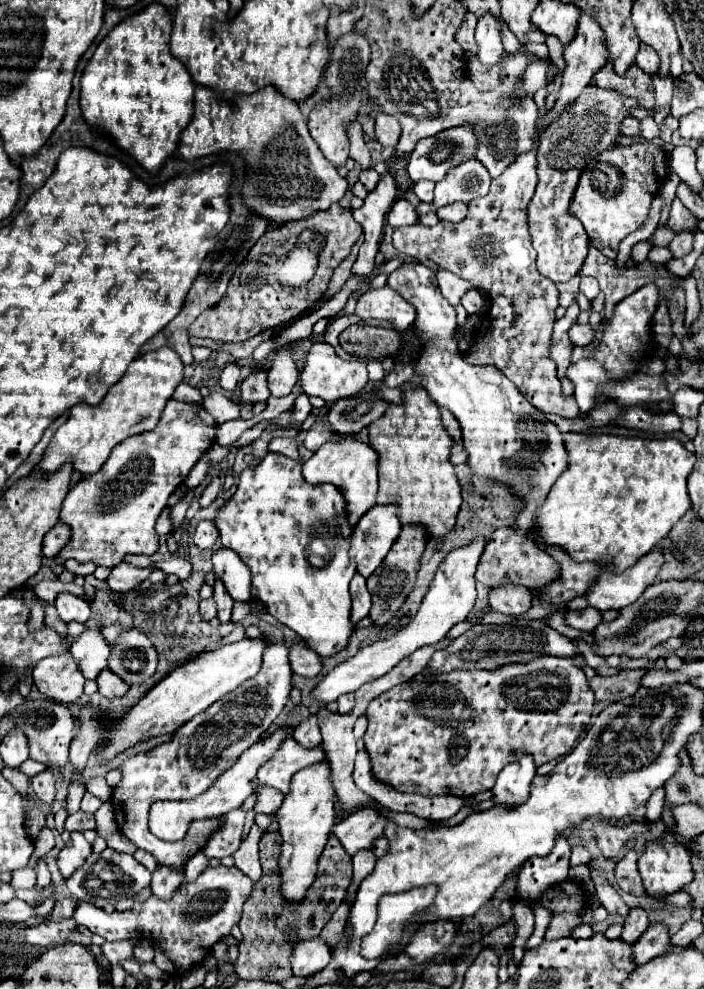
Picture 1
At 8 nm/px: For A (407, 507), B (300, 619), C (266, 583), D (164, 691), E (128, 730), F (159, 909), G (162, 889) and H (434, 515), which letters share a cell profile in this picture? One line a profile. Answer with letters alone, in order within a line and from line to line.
A H
B C
D E
F
G

